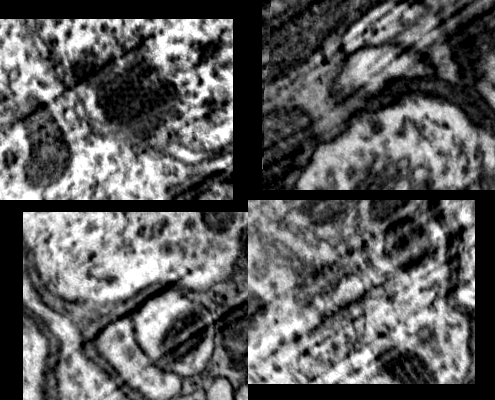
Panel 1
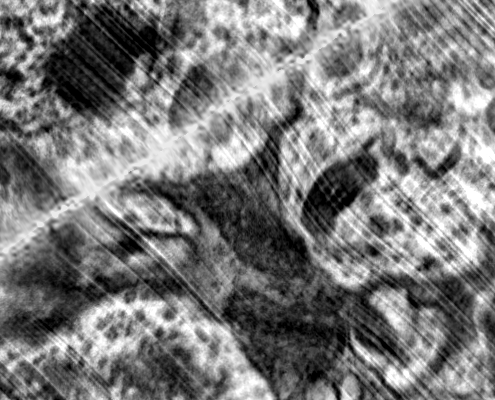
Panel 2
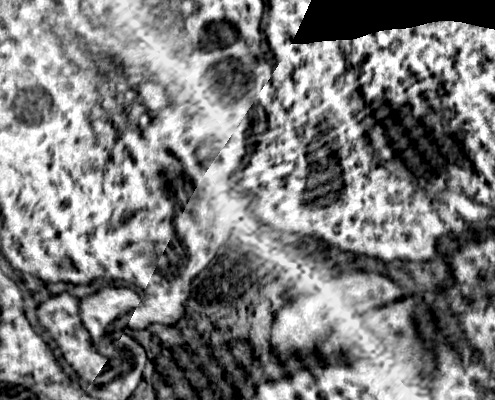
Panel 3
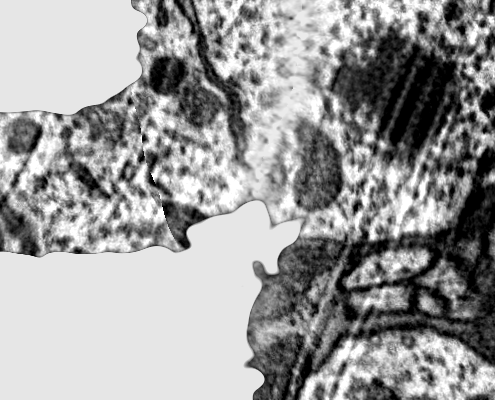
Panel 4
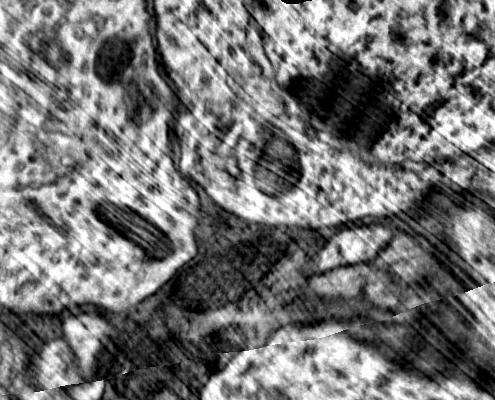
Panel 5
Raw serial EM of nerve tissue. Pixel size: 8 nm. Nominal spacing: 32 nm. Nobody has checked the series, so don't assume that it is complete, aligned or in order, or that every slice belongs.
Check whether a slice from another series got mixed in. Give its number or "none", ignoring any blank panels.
none

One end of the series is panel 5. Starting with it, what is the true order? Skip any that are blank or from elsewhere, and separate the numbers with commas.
5, 4, 2, 1, 3

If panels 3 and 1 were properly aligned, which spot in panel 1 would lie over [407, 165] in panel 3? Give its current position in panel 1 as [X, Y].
[123, 122]

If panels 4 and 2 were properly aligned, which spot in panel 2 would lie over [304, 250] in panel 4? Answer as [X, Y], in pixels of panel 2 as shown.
[226, 190]

